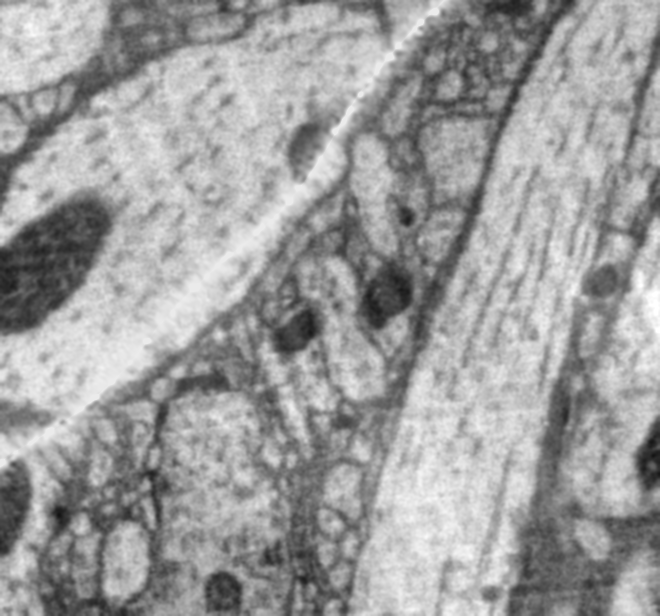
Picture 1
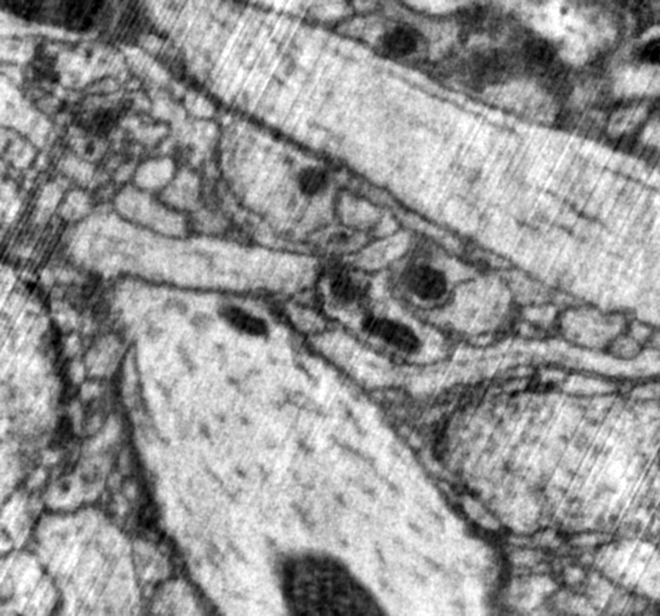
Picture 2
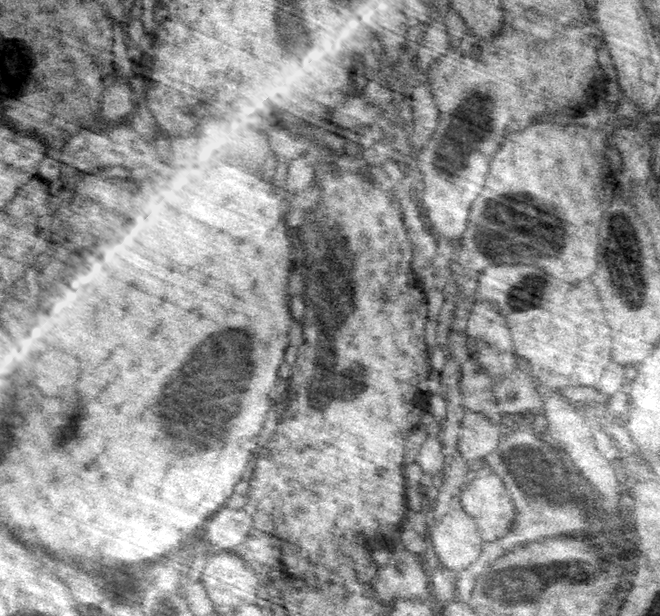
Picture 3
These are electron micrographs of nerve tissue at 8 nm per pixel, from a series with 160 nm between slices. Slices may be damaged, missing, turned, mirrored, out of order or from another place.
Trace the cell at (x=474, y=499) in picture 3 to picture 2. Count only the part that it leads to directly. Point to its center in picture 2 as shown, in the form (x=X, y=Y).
(x=587, y=326)

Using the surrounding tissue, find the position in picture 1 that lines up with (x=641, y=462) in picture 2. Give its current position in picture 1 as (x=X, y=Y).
(x=231, y=564)

